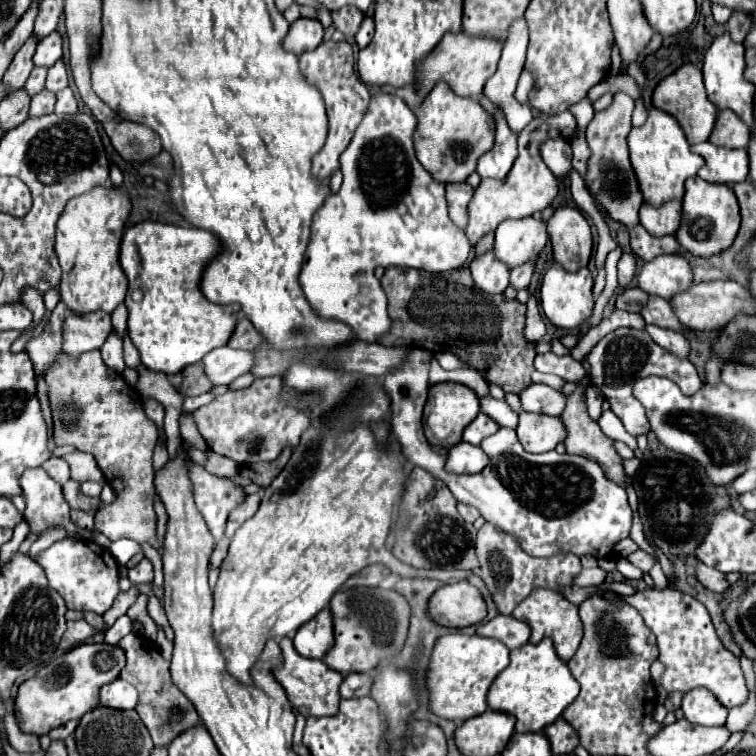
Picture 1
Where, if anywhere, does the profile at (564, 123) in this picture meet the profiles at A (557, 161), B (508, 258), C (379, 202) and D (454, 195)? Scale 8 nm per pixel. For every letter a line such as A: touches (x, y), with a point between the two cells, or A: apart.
A: touches (542, 157)
B: touches (514, 218)
C: touches (466, 237)
D: touches (466, 210)

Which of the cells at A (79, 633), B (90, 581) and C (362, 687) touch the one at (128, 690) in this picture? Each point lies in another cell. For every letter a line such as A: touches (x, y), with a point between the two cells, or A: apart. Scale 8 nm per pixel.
A: apart
B: apart
C: apart

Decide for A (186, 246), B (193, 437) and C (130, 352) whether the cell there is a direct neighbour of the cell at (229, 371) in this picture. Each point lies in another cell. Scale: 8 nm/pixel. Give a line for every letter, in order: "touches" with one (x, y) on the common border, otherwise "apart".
A: touches (212, 350)
B: apart
C: apart

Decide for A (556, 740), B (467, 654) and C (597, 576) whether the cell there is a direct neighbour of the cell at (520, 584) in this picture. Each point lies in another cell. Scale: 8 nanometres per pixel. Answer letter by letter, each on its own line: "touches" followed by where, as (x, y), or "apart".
A: apart
B: apart
C: touches (576, 575)

